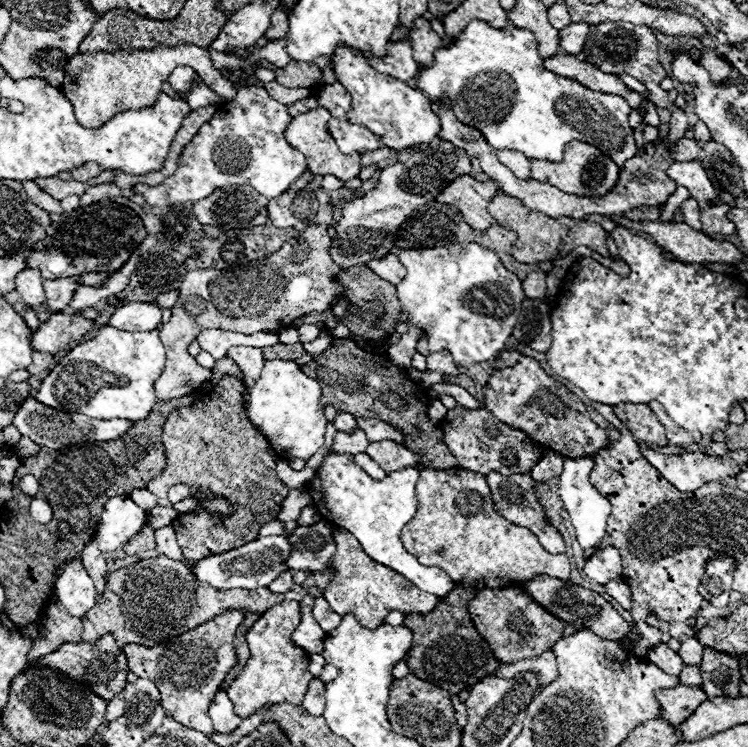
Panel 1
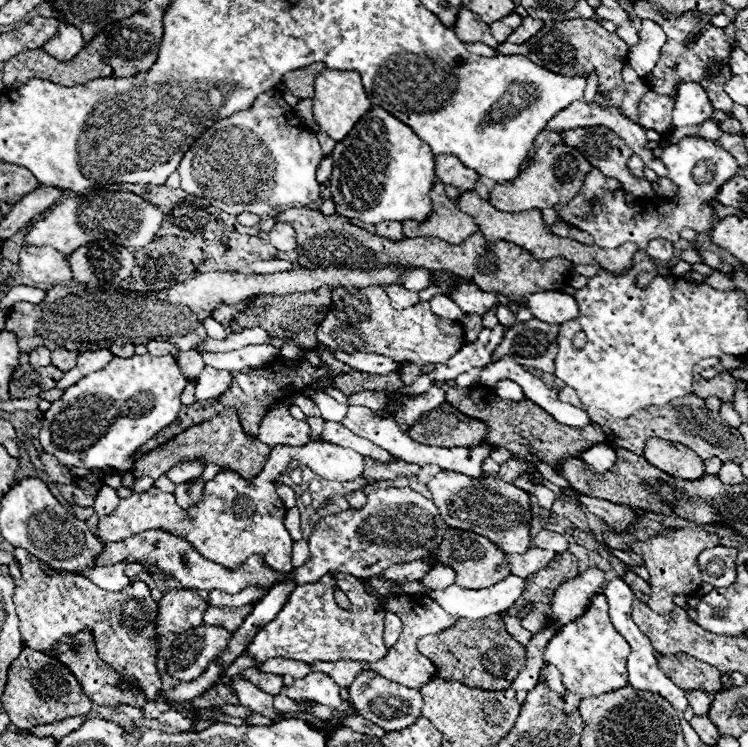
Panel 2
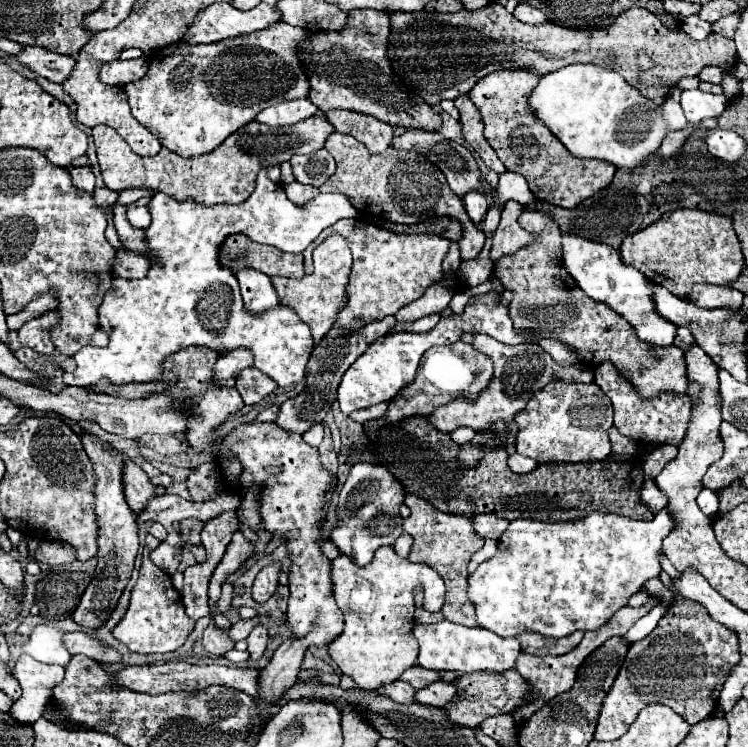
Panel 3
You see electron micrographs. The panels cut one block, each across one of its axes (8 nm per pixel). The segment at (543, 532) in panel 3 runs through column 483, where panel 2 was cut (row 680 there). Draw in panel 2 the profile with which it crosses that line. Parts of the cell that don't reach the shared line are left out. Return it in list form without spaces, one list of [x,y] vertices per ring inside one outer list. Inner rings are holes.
[[[602,594],[592,598],[592,606],[588,612],[570,624],[562,626],[558,634],[548,642],[544,652],[544,660],[554,664],[562,672],[562,680],[566,686],[566,712],[576,708],[582,698],[600,696],[604,692],[612,692],[628,686],[628,670],[626,658],[630,654],[628,642],[616,632],[608,616],[608,604]]]

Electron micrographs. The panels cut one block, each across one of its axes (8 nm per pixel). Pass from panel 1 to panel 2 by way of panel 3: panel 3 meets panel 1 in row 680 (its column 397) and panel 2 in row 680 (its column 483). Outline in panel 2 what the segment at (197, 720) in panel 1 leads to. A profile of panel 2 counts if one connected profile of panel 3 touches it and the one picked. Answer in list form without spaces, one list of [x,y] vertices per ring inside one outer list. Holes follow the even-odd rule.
[[[242,674],[236,676],[236,680],[232,680],[230,686],[234,688],[234,692],[236,692],[240,704],[250,706],[254,712],[258,712],[258,714],[262,714],[262,716],[266,716],[266,718],[280,720],[280,718],[276,718],[276,714],[274,714],[274,706],[272,706],[274,696],[262,692],[260,688],[256,688],[256,686],[250,684],[248,680],[244,680]]]

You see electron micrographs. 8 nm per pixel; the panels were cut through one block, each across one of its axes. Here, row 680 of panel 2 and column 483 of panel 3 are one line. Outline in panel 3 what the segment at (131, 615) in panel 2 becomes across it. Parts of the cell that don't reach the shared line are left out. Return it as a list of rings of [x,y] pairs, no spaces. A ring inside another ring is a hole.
[[[466,94],[458,96],[454,100],[458,112],[460,112],[460,124],[462,124],[462,132],[464,132],[464,138],[468,140],[468,144],[478,152],[478,156],[484,160],[484,164],[502,174],[504,172],[504,164],[500,162],[500,158],[496,156],[496,152],[490,148],[490,144],[486,142],[482,130],[484,130],[484,122],[482,122],[482,116],[478,112],[478,108],[468,100]]]

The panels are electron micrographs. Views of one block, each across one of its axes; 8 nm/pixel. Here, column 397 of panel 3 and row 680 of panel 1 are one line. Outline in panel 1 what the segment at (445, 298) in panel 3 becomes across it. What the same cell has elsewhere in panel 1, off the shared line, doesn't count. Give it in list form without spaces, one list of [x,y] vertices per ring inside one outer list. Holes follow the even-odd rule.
[[[318,678],[312,680],[312,686],[308,688],[302,706],[306,712],[310,712],[314,716],[322,716],[324,706],[326,706],[326,692],[324,692],[324,684]]]

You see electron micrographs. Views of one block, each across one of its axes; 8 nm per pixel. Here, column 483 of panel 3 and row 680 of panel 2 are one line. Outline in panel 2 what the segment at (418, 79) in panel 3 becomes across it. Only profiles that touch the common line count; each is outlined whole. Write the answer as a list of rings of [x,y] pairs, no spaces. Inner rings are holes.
[[[24,648],[12,662],[8,682],[2,692],[2,708],[8,712],[10,722],[24,730],[40,724],[52,724],[68,716],[86,716],[92,710],[92,704],[94,702],[84,694],[80,682],[72,676],[66,664],[60,664],[60,660],[52,660],[32,648]]]

